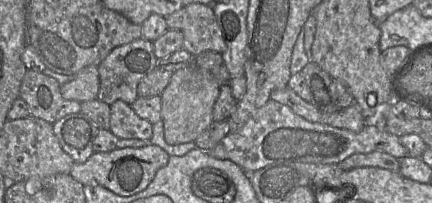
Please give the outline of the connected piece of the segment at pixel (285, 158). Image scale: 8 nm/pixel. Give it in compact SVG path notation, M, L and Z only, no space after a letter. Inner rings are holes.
M269 99L243 126L232 130L209 152L213 157L231 160L245 172L254 172L272 164L321 163L339 164L356 153L381 151L395 158L408 156L408 150L398 136L367 123L360 132L310 122L294 113L288 106Z

